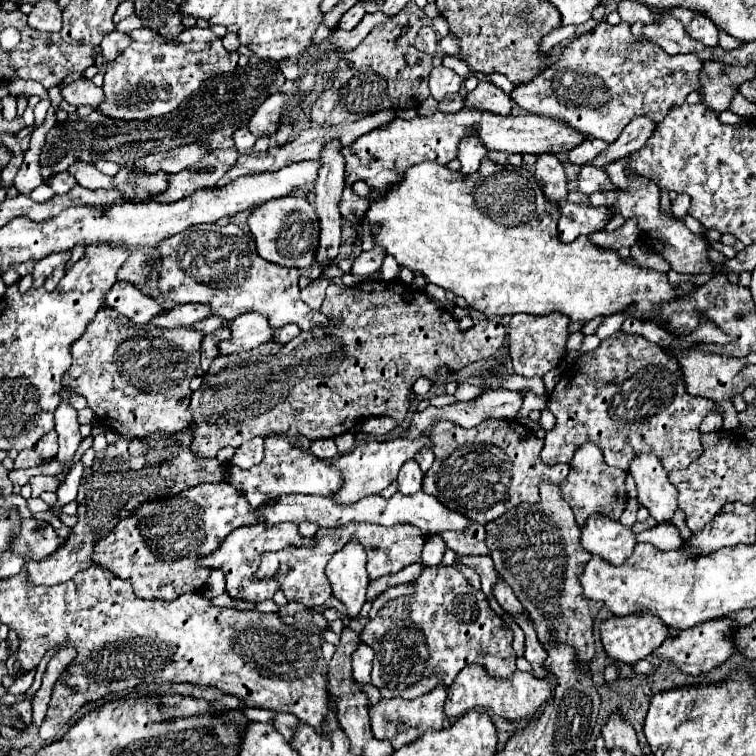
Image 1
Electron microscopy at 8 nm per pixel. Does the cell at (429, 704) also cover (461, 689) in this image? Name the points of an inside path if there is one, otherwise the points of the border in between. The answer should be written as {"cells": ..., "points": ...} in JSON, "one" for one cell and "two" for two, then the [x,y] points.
{"cells":"two","points":[[446,716],[444,712],[444,702],[447,698],[447,688]]}

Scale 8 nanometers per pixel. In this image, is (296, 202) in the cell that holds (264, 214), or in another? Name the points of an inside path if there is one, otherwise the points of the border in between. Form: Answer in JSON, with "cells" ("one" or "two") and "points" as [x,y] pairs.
{"cells":"one","points":[[280,204]]}

